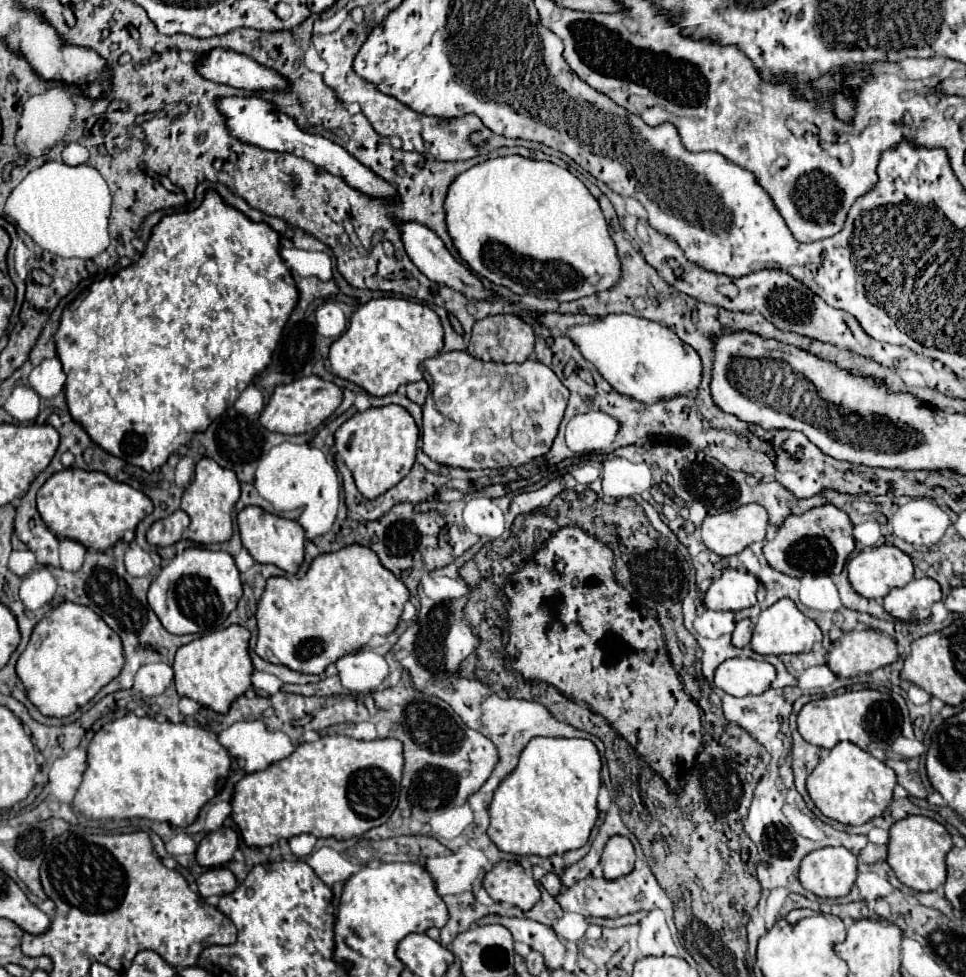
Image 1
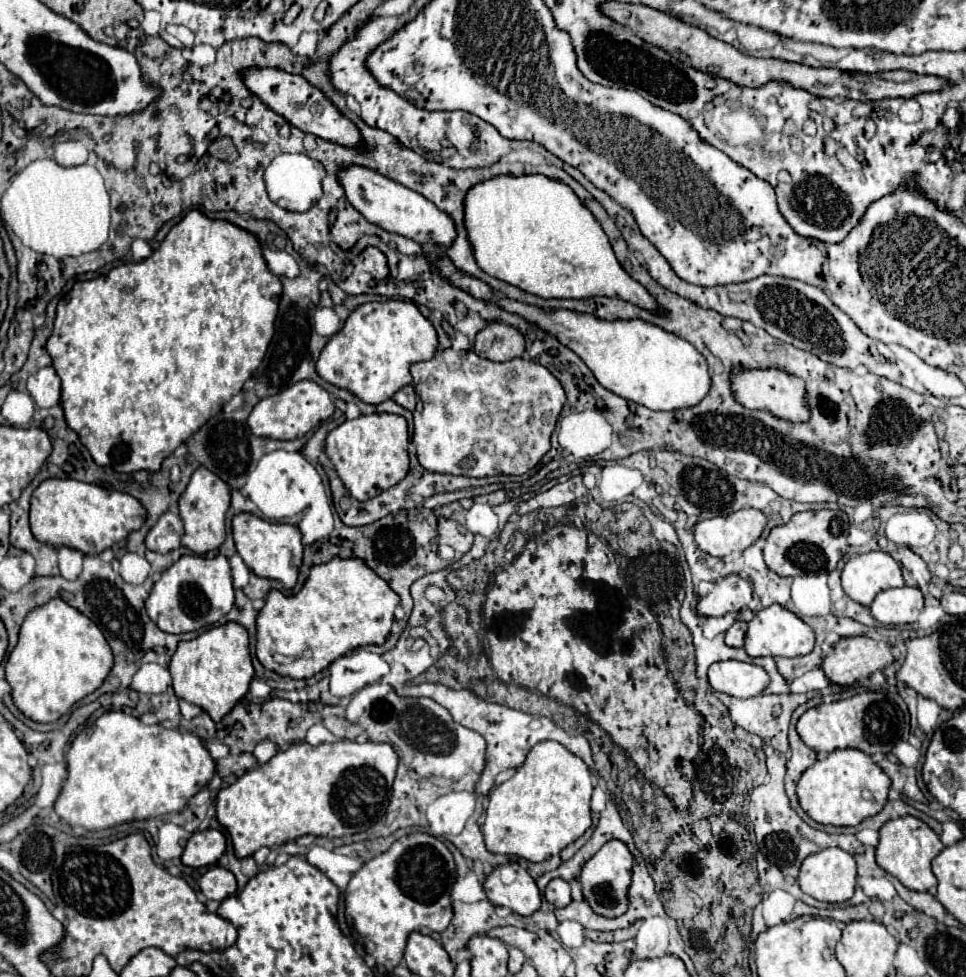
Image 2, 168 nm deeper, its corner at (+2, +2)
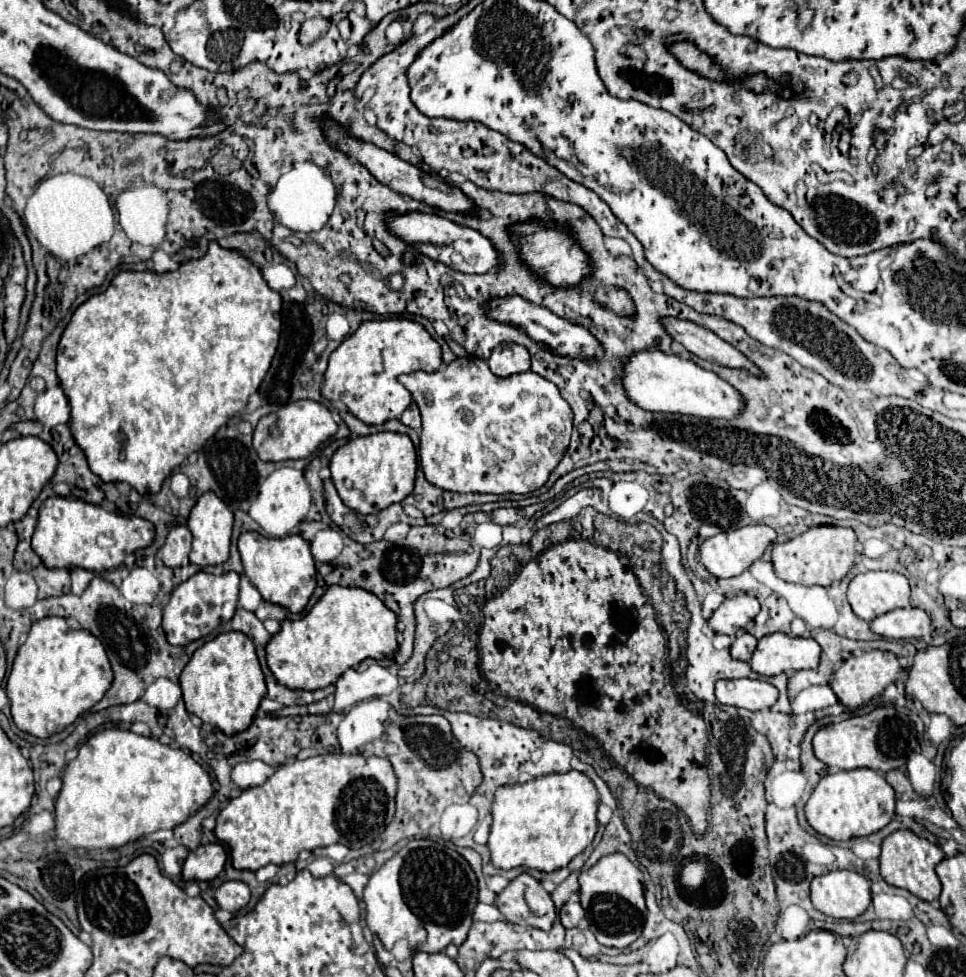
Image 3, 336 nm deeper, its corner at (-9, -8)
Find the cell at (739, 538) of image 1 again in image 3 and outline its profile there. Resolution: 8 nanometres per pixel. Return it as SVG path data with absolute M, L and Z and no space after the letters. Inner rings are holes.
M747 525L747 527L735 529L735 531L725 531L715 537L705 539L699 547L699 557L711 575L715 575L719 579L729 579L729 577L741 575L757 559L761 559L763 551L775 541L775 537L777 537L777 533L767 525Z

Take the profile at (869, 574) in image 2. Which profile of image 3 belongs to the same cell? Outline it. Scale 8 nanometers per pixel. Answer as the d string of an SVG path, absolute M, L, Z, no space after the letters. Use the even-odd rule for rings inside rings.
M867 571L859 573L847 591L853 613L871 621L891 609L909 607L909 581L901 573Z

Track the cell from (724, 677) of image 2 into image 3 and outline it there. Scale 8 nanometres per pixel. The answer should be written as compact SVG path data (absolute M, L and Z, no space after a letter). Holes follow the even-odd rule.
M733 679L733 681L717 681L715 697L721 705L735 705L749 711L759 711L771 707L779 697L779 691L767 681Z

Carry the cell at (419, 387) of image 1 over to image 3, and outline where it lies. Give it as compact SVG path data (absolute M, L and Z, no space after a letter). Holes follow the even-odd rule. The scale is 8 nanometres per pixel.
M411 403L411 405L405 409L405 413L401 415L401 423L407 425L407 427L411 427L411 429L415 429L415 431L421 429L421 415L419 415L419 409L417 409L415 403Z

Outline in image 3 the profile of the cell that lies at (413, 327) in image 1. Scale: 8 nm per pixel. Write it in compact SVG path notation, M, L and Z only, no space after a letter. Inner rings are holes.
M381 319L365 321L359 329L349 335L329 357L329 367L325 371L325 383L321 395L329 401L343 401L349 413L361 419L365 425L381 425L389 419L399 419L401 413L411 405L411 393L399 383L399 375L425 371L433 373L441 365L441 347L439 343L415 321L409 319Z

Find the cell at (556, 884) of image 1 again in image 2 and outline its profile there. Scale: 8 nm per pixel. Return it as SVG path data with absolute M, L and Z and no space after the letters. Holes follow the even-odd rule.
M552 879L544 889L544 897L554 907L566 907L572 899L570 897L570 885L564 879Z

